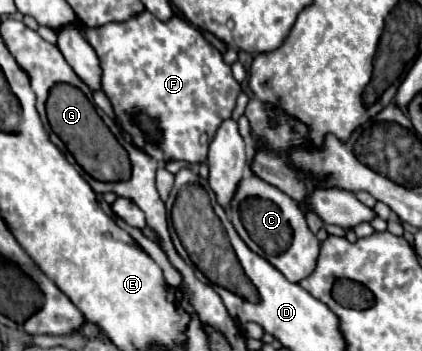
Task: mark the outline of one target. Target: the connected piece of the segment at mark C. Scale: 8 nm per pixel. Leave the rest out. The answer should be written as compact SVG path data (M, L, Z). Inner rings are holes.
M245 173L243 181L237 189L237 201L239 201L239 217L241 223L249 235L249 239L261 247L263 257L279 269L291 283L299 283L301 279L309 277L313 269L317 267L317 255L319 255L319 241L309 231L305 215L301 213L299 205L279 191L277 187L261 181L259 177Z

